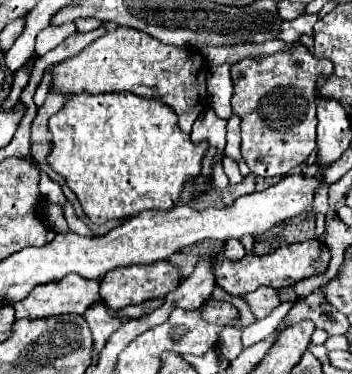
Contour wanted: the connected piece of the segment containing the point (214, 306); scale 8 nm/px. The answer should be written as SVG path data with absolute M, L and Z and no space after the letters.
M209 297L207 303L203 305L203 319L209 323L215 323L215 325L231 323L237 317L237 313L239 311L235 305L221 301L221 299L215 299L215 297Z

